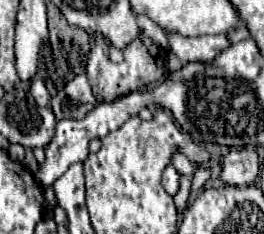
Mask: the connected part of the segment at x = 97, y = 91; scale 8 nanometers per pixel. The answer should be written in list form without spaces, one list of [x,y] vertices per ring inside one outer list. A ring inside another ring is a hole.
[[[144,33],[138,35],[138,39],[134,39],[126,49],[124,49],[124,61],[122,63],[114,63],[110,61],[108,53],[104,51],[102,45],[94,45],[90,49],[90,55],[88,55],[88,63],[86,63],[86,75],[88,75],[88,81],[92,85],[92,91],[96,95],[98,101],[102,103],[110,103],[118,97],[124,97],[132,91],[138,91],[140,87],[152,83],[152,81],[158,81],[162,75],[166,75],[166,59],[164,59],[164,53],[162,53],[162,71],[158,67],[158,57],[160,57],[160,49],[152,43],[152,39]]]

